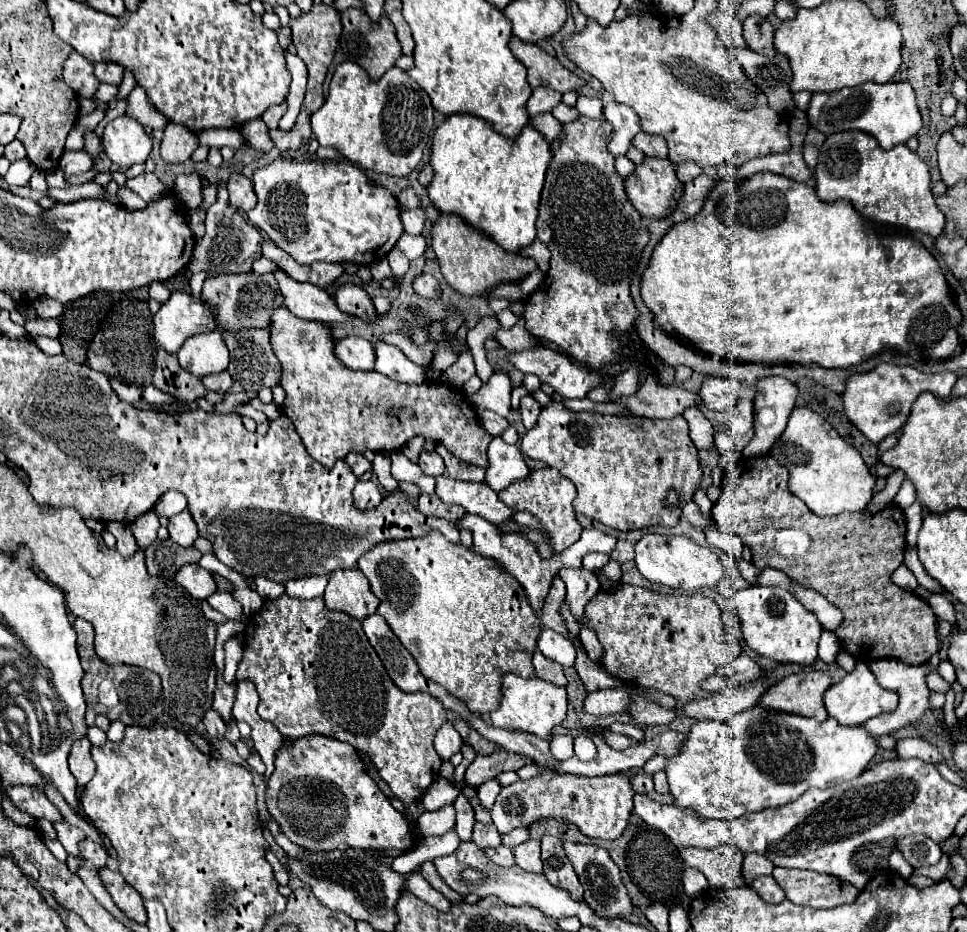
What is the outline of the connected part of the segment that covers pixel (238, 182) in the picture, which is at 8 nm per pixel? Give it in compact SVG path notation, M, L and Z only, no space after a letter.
M231 172L229 180L227 180L227 190L229 190L229 198L231 204L241 210L241 212L249 212L251 208L255 208L257 204L257 196L253 192L253 184L247 176L239 174L239 172Z

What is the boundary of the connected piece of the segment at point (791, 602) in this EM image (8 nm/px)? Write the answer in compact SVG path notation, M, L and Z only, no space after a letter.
M747 586L733 596L733 606L741 620L741 630L747 646L753 648L759 656L805 666L815 662L817 642L823 626L813 612L809 612L791 596L791 592L781 586Z

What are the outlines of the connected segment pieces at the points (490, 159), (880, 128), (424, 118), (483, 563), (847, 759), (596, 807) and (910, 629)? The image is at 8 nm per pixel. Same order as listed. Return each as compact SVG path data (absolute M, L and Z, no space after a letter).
M451 114L435 130L435 138L431 146L431 166L433 166L435 176L429 184L429 198L433 200L439 212L459 214L477 230L487 232L505 250L519 252L521 246L527 246L535 240L537 206L539 206L539 196L545 184L547 168L553 160L551 154L553 154L551 144L531 122L525 124L515 138L507 138L499 134L491 122L479 116Z
M865 82L865 84L859 84L855 88L841 88L835 92L813 94L807 116L809 116L809 124L817 126L823 134L833 134L833 132L843 132L843 130L863 130L863 132L875 136L877 142L881 144L881 148L885 148L885 150L891 150L893 146L907 142L911 136L917 136L919 130L923 128L915 90L911 88L909 82L885 82L885 84Z
M357 62L337 66L325 104L311 116L321 146L335 146L361 168L387 176L407 176L433 138L435 108L427 92L401 68L393 66L381 80L371 80Z
M433 532L423 538L393 540L375 546L367 556L359 558L359 570L367 576L373 594L381 598L377 612L411 652L421 674L443 686L451 696L463 700L469 712L489 714L499 708L503 698L501 680L505 674L523 678L535 676L531 660L541 622L531 610L523 586L499 568L493 558L475 554L461 544L451 544L439 532Z
M753 706L725 722L701 720L693 724L679 752L695 752L695 758L679 756L669 764L667 780L675 806L697 810L707 818L735 820L743 814L789 804L811 788L823 790L857 778L875 756L877 744L861 726L841 726L833 718L815 722Z
M547 770L547 774L543 776L531 780L519 780L515 784L501 788L491 808L491 818L493 824L501 830L501 834L507 834L519 826L531 826L539 818L555 816L565 822L577 824L577 828L585 836L615 840L623 834L631 810L633 810L633 790L629 778L623 774L583 778L583 776L557 774L553 770Z
M767 456L741 458L725 470L721 484L721 498L713 504L713 520L723 532L739 534L741 542L749 546L753 564L757 568L775 568L785 572L789 578L813 588L823 594L829 604L841 610L843 622L835 628L835 636L845 652L857 662L873 662L879 658L899 658L913 666L925 664L939 646L937 640L937 616L929 604L913 594L911 590L899 588L891 580L891 572L903 564L905 554L905 516L903 510L891 502L877 514L867 516L865 512L843 512L831 518L815 516L803 500L793 496L787 488L787 470Z

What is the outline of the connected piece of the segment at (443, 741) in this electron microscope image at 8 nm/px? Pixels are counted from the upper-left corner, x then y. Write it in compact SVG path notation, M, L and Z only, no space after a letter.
M445 722L439 728L437 736L435 736L435 750L441 756L441 760L449 760L461 748L461 744L463 744L463 740L459 738L457 730L453 728L453 724Z

